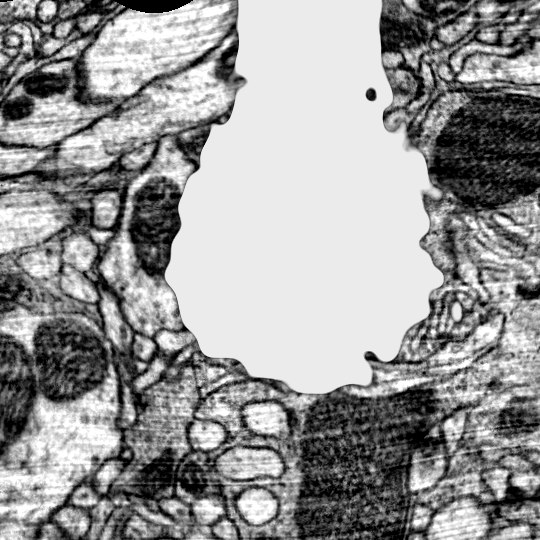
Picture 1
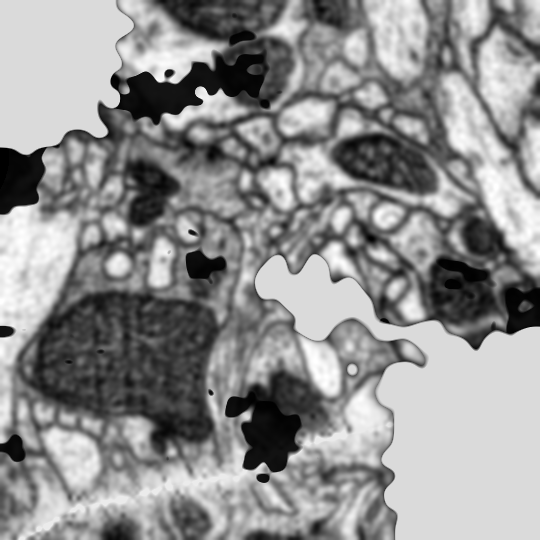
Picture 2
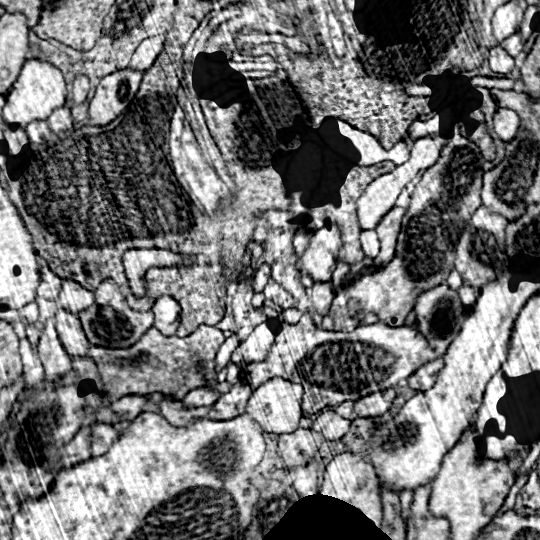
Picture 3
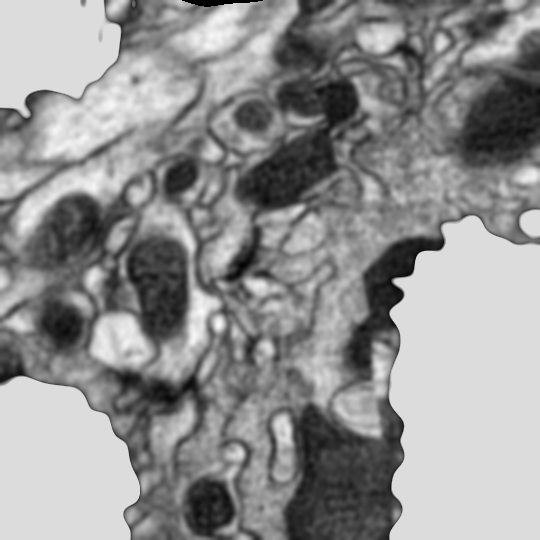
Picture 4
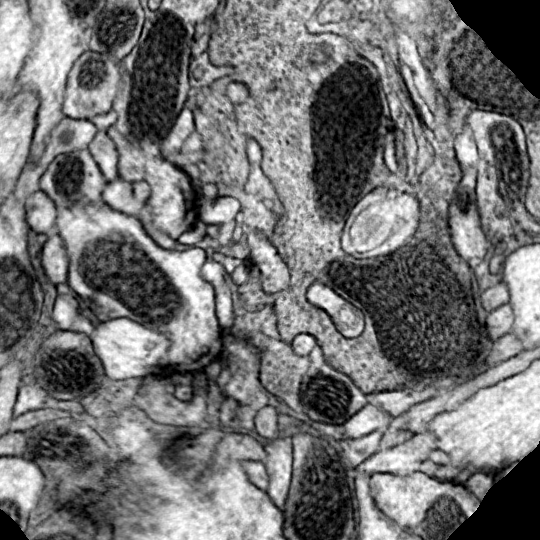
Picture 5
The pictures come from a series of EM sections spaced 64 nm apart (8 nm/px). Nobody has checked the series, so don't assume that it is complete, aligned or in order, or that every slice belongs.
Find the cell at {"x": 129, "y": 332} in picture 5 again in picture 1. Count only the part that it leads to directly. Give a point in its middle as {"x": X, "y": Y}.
{"x": 119, "y": 333}

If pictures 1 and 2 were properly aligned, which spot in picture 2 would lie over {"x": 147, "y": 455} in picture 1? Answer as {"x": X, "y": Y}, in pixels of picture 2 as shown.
{"x": 165, "y": 162}

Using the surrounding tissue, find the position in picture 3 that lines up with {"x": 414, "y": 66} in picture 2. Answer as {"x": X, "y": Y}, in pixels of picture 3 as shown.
{"x": 369, "y": 465}

